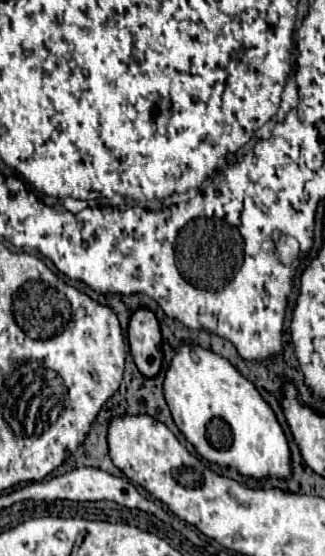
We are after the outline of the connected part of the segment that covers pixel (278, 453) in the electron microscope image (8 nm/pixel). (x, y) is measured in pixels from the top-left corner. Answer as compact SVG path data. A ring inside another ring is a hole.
M180 345L164 379L164 395L176 427L210 463L232 467L244 477L290 479L292 459L286 435L258 389L226 359L202 347Z

